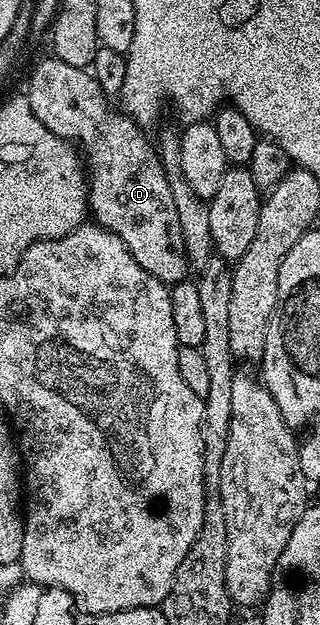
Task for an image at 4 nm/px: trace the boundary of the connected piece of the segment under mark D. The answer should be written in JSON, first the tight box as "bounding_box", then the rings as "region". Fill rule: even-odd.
{"bounding_box":[25,57,189,285],"region":[[[54,57],[46,58],[32,69],[31,80],[25,88],[29,109],[33,109],[33,117],[37,117],[37,121],[41,121],[41,125],[45,125],[49,133],[68,141],[80,139],[81,142],[87,143],[87,155],[85,151],[85,159],[89,164],[87,201],[94,222],[117,233],[117,237],[125,241],[129,253],[133,253],[137,265],[141,265],[141,269],[145,269],[161,282],[170,285],[188,278],[189,266],[181,222],[177,217],[177,206],[173,203],[172,190],[169,189],[165,169],[152,140],[150,143],[143,136],[146,135],[144,128],[134,123],[130,115],[120,113],[118,110],[115,112],[107,104],[110,103],[108,96],[104,95],[101,85],[97,85],[90,70],[77,65],[65,65],[65,61]]]}

